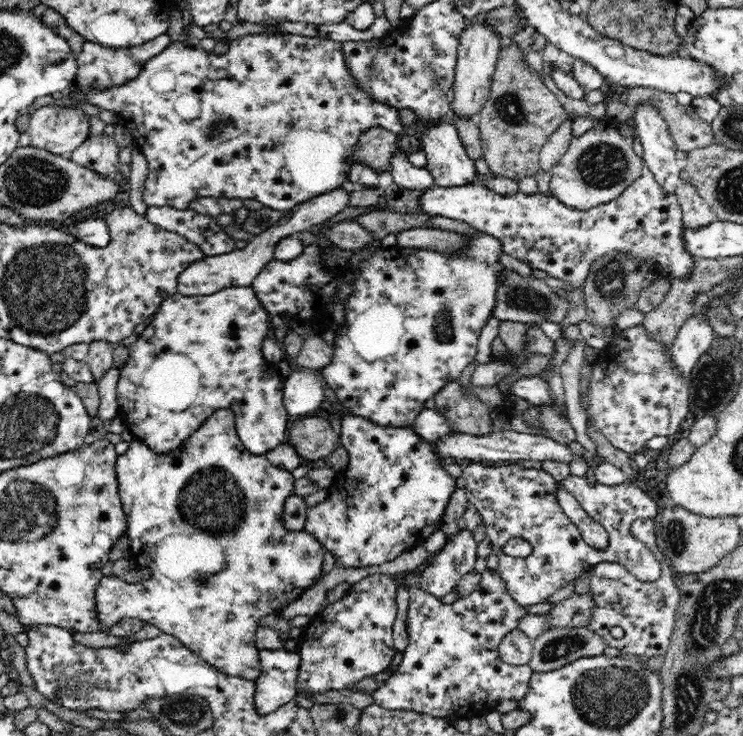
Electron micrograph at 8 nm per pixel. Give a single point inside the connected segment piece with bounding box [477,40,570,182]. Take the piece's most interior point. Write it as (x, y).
(520, 114)

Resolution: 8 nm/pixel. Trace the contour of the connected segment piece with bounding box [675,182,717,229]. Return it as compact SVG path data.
M679 182L675 195L682 209L684 226L697 229L717 220L716 214L689 182Z

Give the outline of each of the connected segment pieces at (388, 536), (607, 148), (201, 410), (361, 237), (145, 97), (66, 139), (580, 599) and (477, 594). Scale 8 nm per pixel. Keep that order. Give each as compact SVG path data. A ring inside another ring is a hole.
M344 413L341 415L341 430L340 430L341 446L347 450L349 454L348 466L342 471L337 471L334 482L327 488L327 500L317 504L316 506L306 510L305 530L316 538L326 551L334 555L336 559L335 565L344 568L363 568L366 566L384 565L394 561L404 552L408 552L417 546L424 545L425 541L442 525L442 518L446 513L446 506L450 496L456 490L456 479L452 477L444 468L444 460L439 456L432 443L424 440L413 427L398 427L398 426L382 426L372 422L370 419L359 417L352 413Z
M606 126L589 129L581 136L573 137L558 164L552 166L550 194L570 208L590 210L618 198L627 190L641 176L642 163L628 137Z
M230 286L214 294L189 297L178 292L164 297L152 318L152 322L147 325L139 339L129 346L129 358L126 364L119 369L120 376L116 388L118 395L118 415L123 419L126 428L133 434L135 440L143 442L150 450L158 454L178 450L215 410L230 409L235 414L235 429L242 444L247 448L247 452L257 455L265 455L269 450L274 450L277 446L287 442L287 432L293 419L290 418L284 406L283 388L284 378L281 376L276 364L270 363L264 358L262 352L263 340L271 336L271 317L264 305L257 297L255 290L250 286Z
M355 220L336 223L324 232L331 244L342 250L363 250L364 246L372 242L372 233Z
M254 34L244 36L240 39L230 40L229 50L225 54L214 54L214 52L206 52L200 47L186 46L184 43L174 40L173 44L164 50L161 54L151 58L149 62L142 68L141 74L138 74L134 81L128 82L123 86L114 86L108 90L90 90L90 92L77 92L77 90L69 90L70 97L77 100L85 100L101 110L113 111L116 113L118 121L116 124L124 126L126 130L130 130L133 138L133 147L146 157L149 166L149 174L145 181L145 188L142 192L144 202L149 207L170 207L176 210L186 210L190 206L192 200L202 197L242 199L252 198L260 201L264 208L272 208L279 211L290 211L297 204L306 202L312 197L326 194L328 191L340 189L344 182L349 180L351 166L355 163L354 148L362 133L368 130L386 130L394 132L397 136L403 134L416 134L420 140L420 149L423 149L427 158L425 168L432 174L434 184L437 187L452 188L454 186L470 186L474 185L474 180L478 175L476 171L475 161L472 160L464 145L458 129L450 122L438 121L431 125L422 127L404 125L400 122L400 114L396 108L386 106L382 102L377 102L370 98L366 91L360 89L355 82L354 76L350 73L349 67L345 62L345 55L342 49L343 43L336 42L326 38L306 37L294 34Z
M44 106L30 118L33 147L60 155L74 152L90 135L90 117L78 106Z
M573 594L570 599L554 604L546 616L549 618L549 627L586 627L592 612L596 607L594 598L588 594Z
M492 545L492 554L486 559L486 569L474 592L457 599L451 604L442 602L420 587L410 589L410 602L407 610L408 647L403 652L402 662L395 673L383 686L370 692L374 702L386 710L413 710L429 714L434 718L446 718L458 714L459 718L470 719L485 715L496 709L500 700L520 700L529 689L532 671L527 668L512 668L500 661L499 644L511 630L518 628L518 622L528 614L510 596L502 581L498 556L501 550Z

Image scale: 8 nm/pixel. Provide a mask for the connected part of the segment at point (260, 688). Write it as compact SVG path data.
M259 650L261 671L255 682L255 711L266 716L298 694L295 688L300 656L285 650Z

